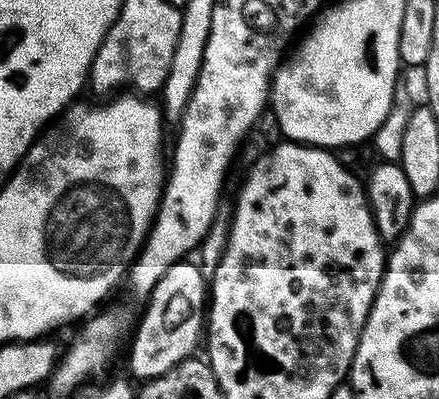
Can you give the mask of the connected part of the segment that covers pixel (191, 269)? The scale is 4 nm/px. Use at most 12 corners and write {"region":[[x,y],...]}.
{"region":[[199,263],[170,266],[130,337],[137,381],[189,359],[210,292]]}

